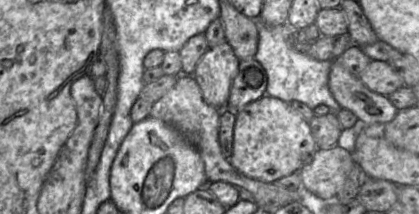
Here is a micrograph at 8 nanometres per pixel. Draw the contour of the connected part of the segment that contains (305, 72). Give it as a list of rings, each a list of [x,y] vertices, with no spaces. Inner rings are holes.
[[[259,22],[259,39],[255,59],[267,73],[266,94],[287,103],[302,102],[312,110],[318,105],[326,105],[332,112],[337,112],[341,107],[332,96],[328,86],[332,61],[315,60],[304,50],[296,50],[291,43],[291,32],[292,29],[288,24],[267,26]]]

